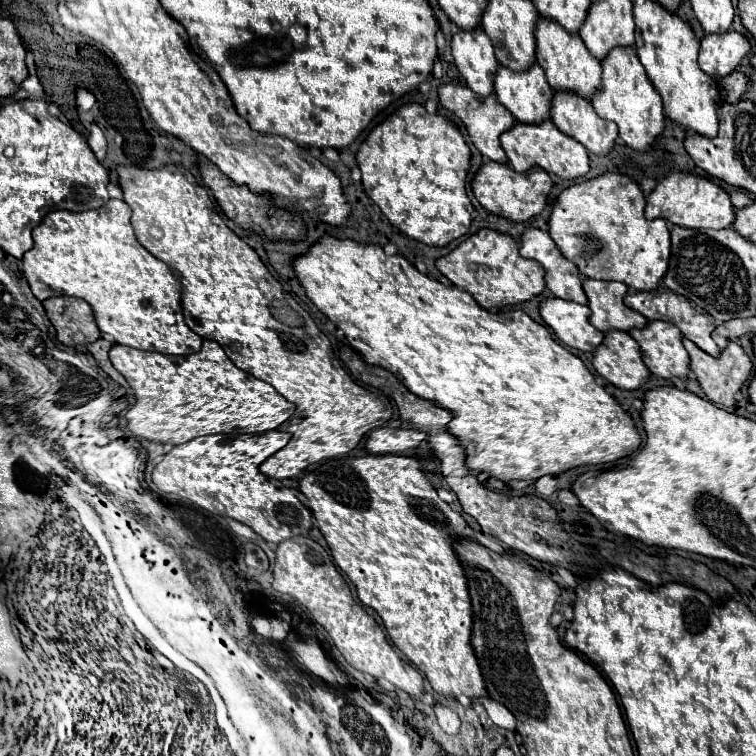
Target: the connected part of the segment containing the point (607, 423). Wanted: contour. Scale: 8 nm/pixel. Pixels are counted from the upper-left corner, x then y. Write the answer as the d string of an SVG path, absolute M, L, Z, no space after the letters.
M321 237L307 255L297 257L295 259L295 273L307 293L307 297L317 305L317 309L321 313L325 313L347 337L349 345L363 357L365 363L369 365L377 365L381 369L387 369L389 373L393 373L413 395L427 399L431 403L435 403L441 409L451 411L453 419L447 425L447 431L453 433L459 439L459 445L465 449L465 465L471 471L485 471L489 473L489 477L495 477L503 483L511 483L515 479L519 481L537 481L543 475L561 475L573 467L583 467L583 465L601 465L601 463L615 463L617 459L623 457L631 457L639 445L641 445L641 437L633 425L633 419L619 407L619 403L601 387L595 383L593 373L585 367L585 363L577 357L571 355L563 345L559 345L551 333L547 331L547 327L535 323L527 313L523 313L521 309L515 311L485 311L483 307L479 307L475 303L475 299L457 289L457 287L445 287L443 283L429 279L427 275L419 273L415 267L411 267L407 263L407 259L403 259L401 255L385 255L381 247L377 245L361 245L355 243L351 239L335 239L335 237Z

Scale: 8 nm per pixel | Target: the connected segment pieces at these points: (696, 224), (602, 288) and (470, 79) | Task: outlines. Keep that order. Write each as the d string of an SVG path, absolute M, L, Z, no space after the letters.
M679 173L679 175L669 175L661 183L657 183L655 191L647 197L645 217L665 219L685 229L727 229L735 221L735 209L731 205L727 191L717 183L705 177Z
M583 281L585 295L589 299L591 309L591 325L601 333L607 331L631 331L643 329L647 319L641 317L637 311L623 305L623 297L627 293L627 285L615 281Z
M457 31L453 35L453 59L467 87L479 97L493 93L493 75L499 67L489 37L481 31Z

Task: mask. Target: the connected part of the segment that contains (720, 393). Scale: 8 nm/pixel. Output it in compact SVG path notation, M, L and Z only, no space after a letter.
M689 339L683 341L689 357L691 357L691 371L697 375L697 381L703 389L703 393L707 395L707 399L719 407L733 407L735 405L735 395L737 391L741 389L741 385L747 381L751 369L753 369L753 363L751 359L747 357L747 353L741 349L741 345L737 341L731 341L727 345L725 351L721 351L721 357L719 359L713 359L709 357L705 351L701 351L697 345L693 345Z

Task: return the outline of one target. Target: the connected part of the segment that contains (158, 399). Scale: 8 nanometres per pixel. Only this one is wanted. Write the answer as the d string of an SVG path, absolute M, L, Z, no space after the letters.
M211 339L203 341L201 351L183 357L113 345L109 359L135 391L137 401L125 417L131 433L141 439L177 445L213 433L265 433L295 411L295 405L271 385L235 367Z

